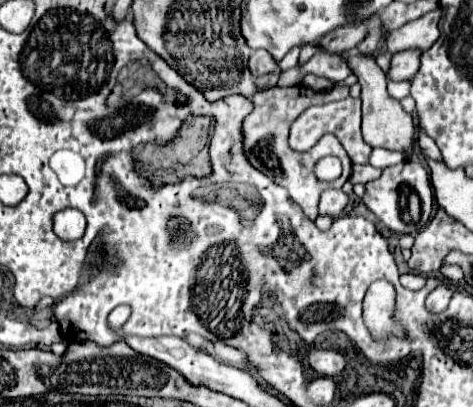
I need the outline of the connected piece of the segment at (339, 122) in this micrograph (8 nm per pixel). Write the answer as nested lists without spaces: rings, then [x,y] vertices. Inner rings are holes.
[[[346,98],[340,102],[312,106],[312,108],[304,110],[294,120],[294,124],[290,128],[290,148],[298,150],[298,152],[310,150],[326,132],[334,134],[342,142],[342,146],[348,150],[348,156],[354,164],[366,164],[368,162],[372,148],[362,140],[362,134],[360,134],[360,100],[358,98]]]

